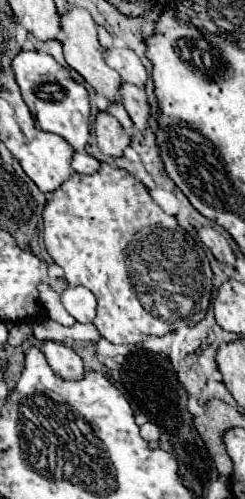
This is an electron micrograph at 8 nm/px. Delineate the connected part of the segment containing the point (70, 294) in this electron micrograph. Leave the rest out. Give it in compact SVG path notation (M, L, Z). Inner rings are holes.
M68 287L62 293L62 305L78 323L90 323L96 315L96 297L86 287Z

